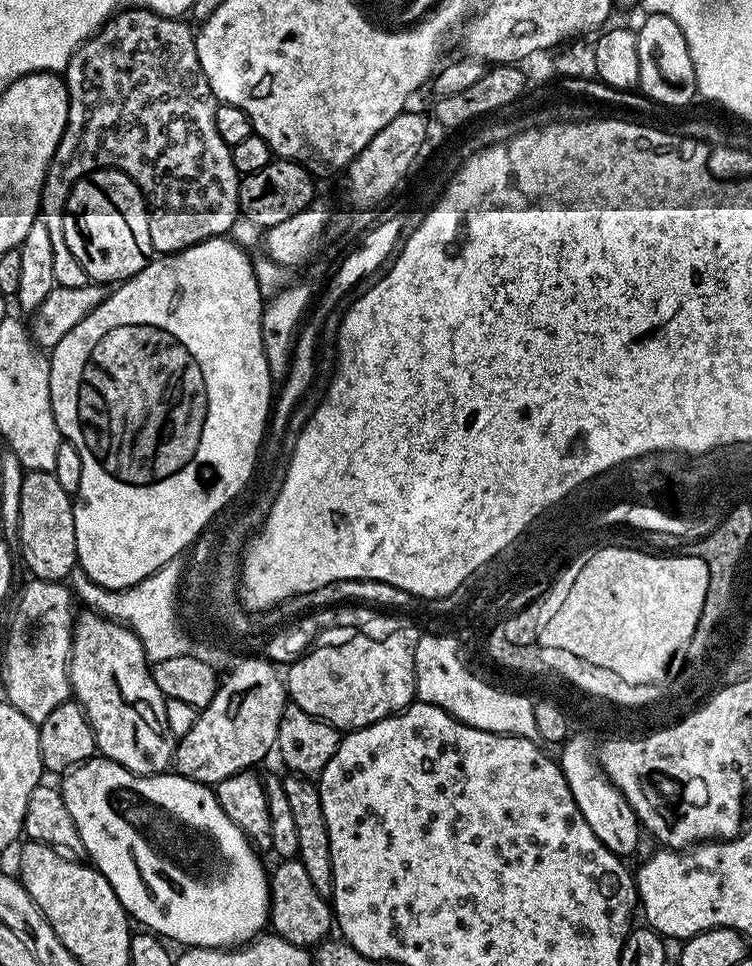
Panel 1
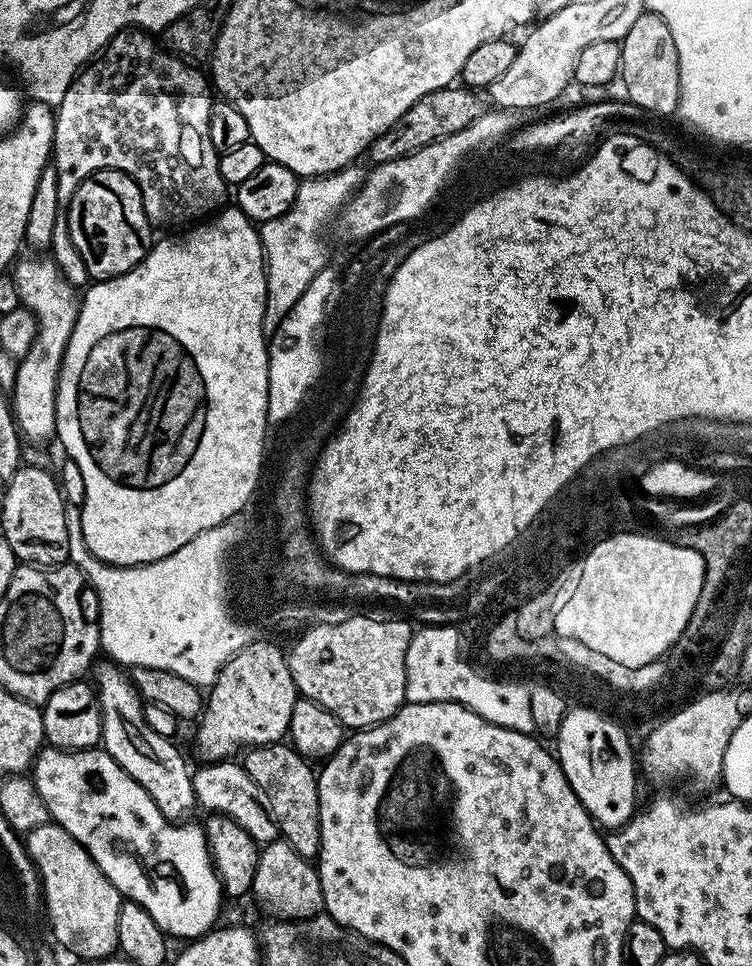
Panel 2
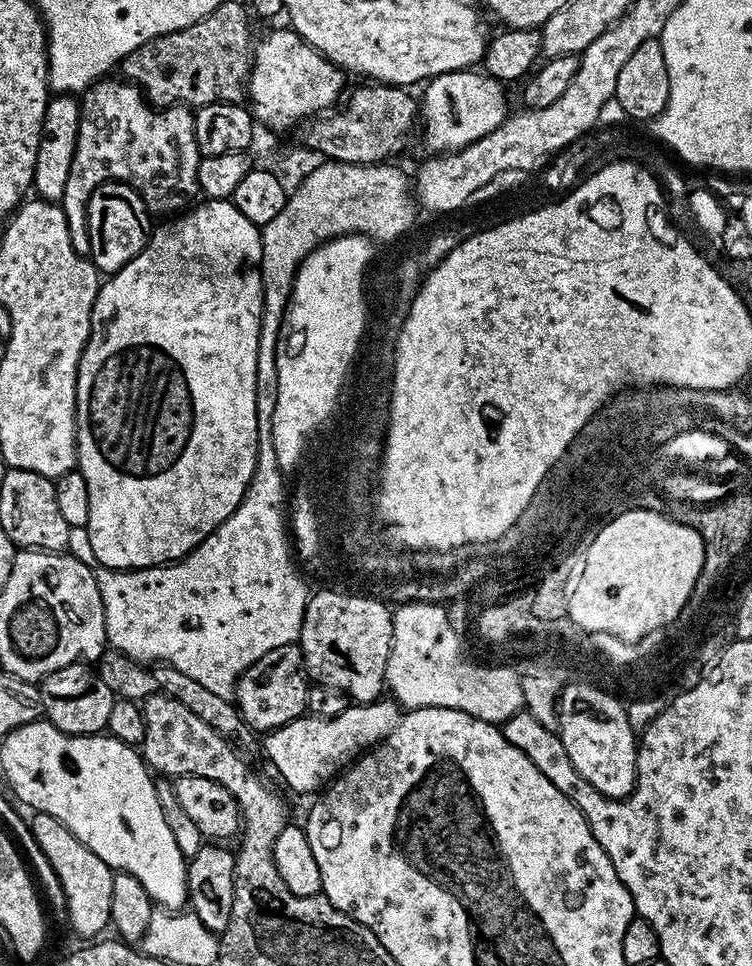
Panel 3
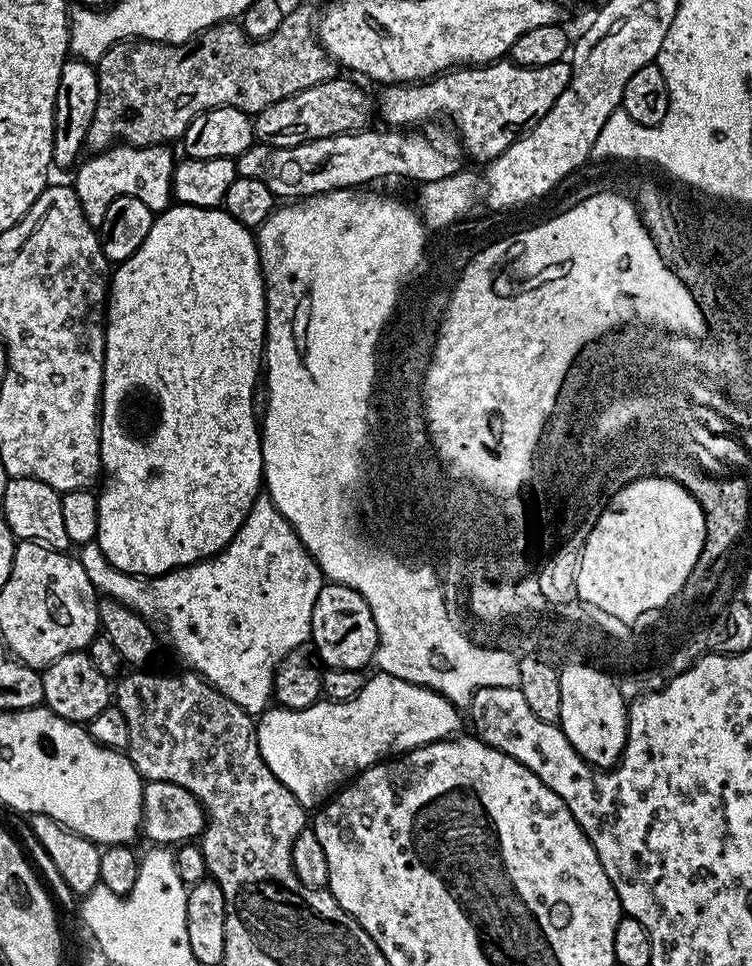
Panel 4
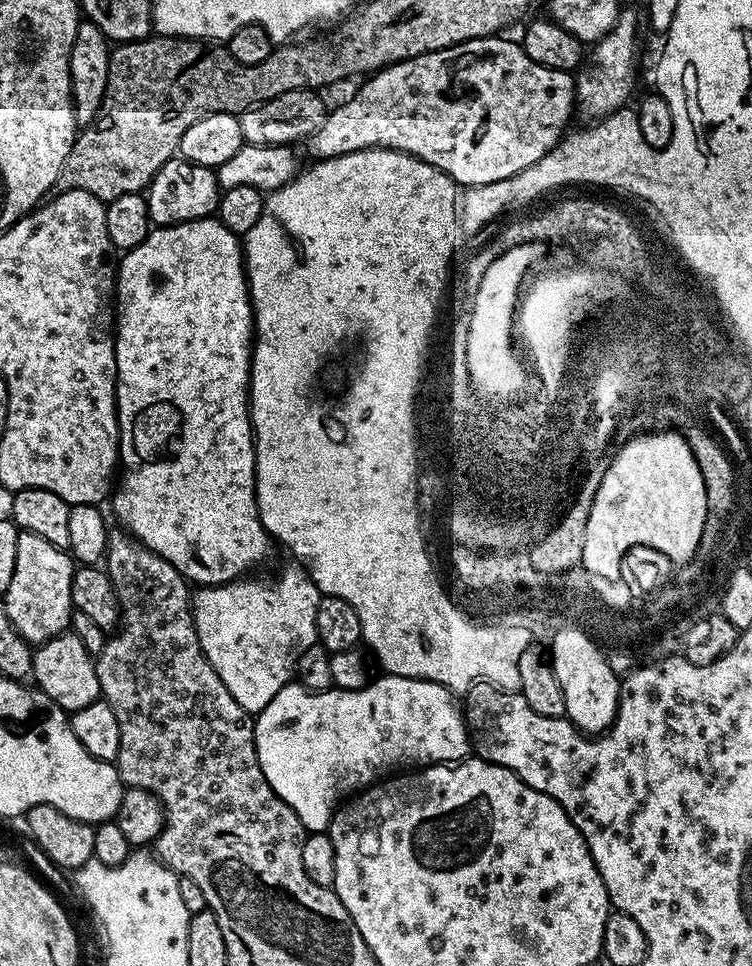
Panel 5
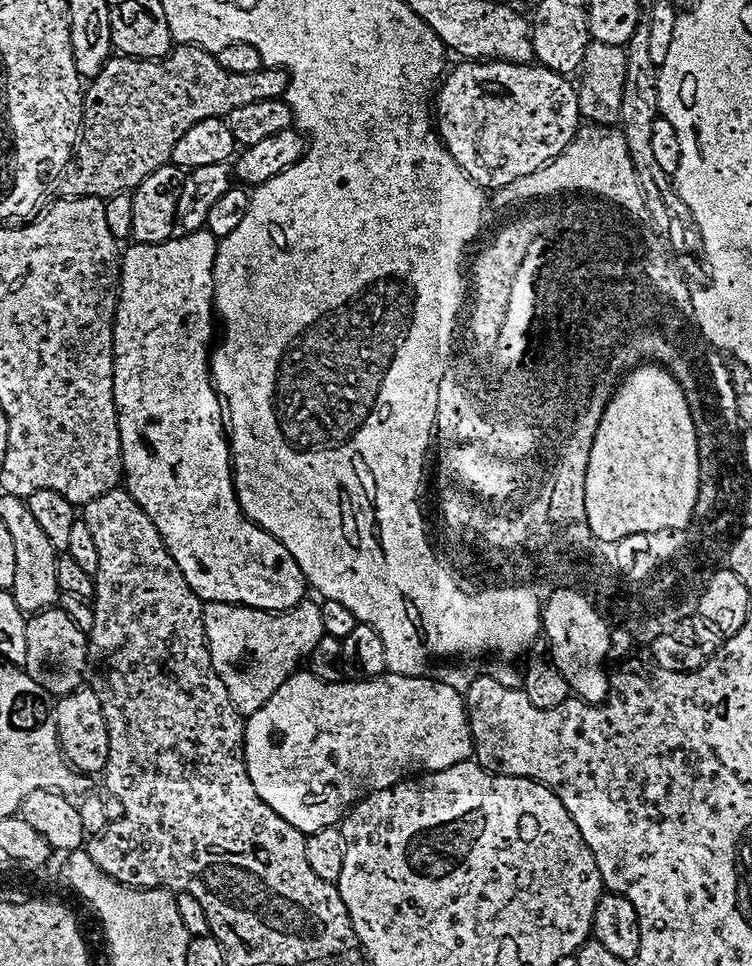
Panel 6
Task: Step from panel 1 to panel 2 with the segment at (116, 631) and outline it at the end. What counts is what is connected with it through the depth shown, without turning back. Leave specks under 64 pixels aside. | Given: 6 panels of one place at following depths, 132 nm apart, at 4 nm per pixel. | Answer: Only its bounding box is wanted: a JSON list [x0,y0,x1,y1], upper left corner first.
[94,662,198,822]

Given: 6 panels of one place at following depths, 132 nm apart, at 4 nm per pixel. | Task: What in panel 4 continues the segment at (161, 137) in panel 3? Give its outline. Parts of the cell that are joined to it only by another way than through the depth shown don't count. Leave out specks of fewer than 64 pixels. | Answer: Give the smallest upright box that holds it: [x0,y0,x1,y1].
[74,144,178,226]

